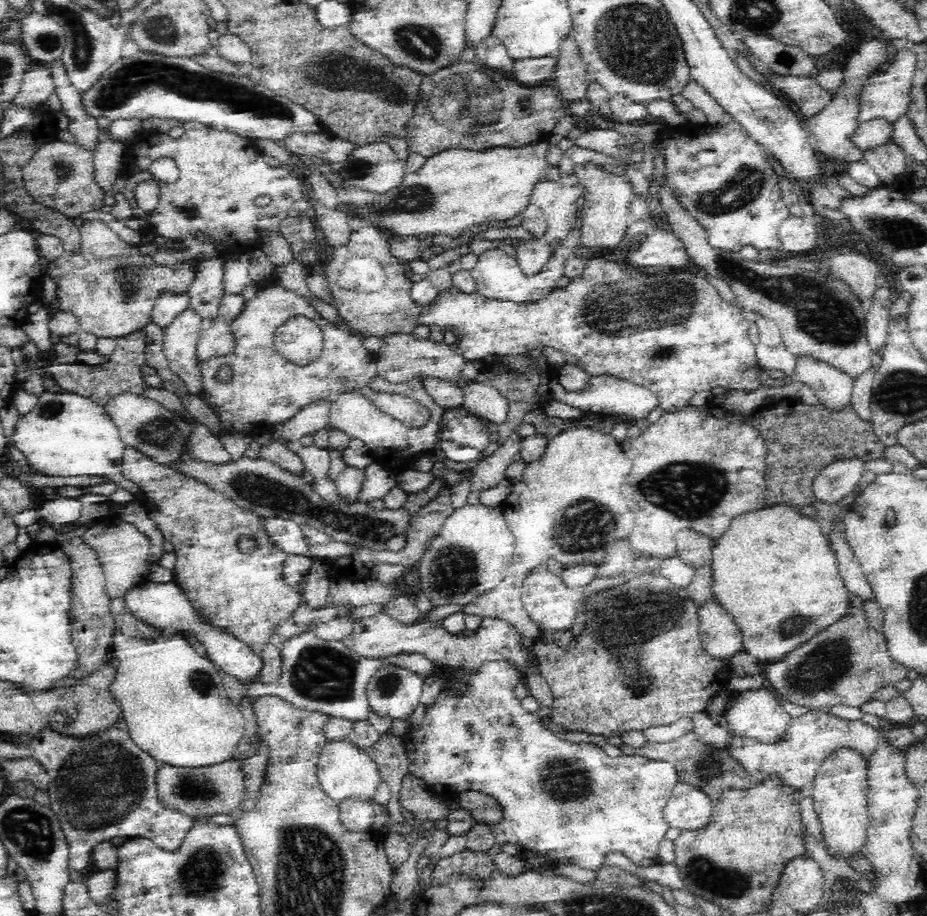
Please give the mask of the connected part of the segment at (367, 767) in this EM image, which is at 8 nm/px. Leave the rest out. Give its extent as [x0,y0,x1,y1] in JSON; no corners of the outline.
[317,741,382,802]

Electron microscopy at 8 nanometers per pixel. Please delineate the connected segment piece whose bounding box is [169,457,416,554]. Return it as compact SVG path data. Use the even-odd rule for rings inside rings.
M178 457L169 467L179 475L195 478L205 483L210 488L223 492L236 506L243 510L255 512L261 516L282 516L294 522L305 524L312 529L320 529L328 535L332 535L338 542L359 544L368 552L388 551L392 554L406 553L410 548L412 533L415 532L414 516L416 512L406 507L387 508L375 510L366 503L356 501L356 504L345 504L324 499L316 492L306 478L292 474L273 462L266 459L252 460L242 458L240 462L226 464L210 464L199 460Z

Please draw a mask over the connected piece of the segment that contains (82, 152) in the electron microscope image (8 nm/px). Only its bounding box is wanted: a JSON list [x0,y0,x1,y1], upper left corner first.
[23,139,109,219]

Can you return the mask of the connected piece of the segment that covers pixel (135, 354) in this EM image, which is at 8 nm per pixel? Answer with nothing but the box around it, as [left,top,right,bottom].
[40,330,144,406]

